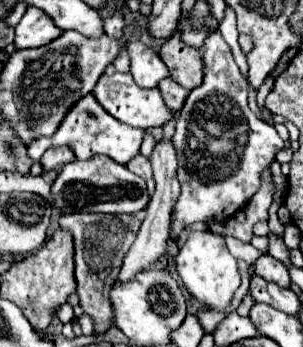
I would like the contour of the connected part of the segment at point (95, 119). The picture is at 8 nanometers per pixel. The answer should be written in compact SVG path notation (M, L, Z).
M89 94L87 98L79 100L79 104L75 104L75 108L71 108L71 112L67 112L67 120L63 120L63 124L57 128L55 136L51 138L43 138L43 140L33 140L29 144L27 156L31 160L39 160L41 154L49 148L49 146L71 146L77 160L89 160L95 154L103 154L109 156L111 160L115 160L117 164L127 166L129 160L133 160L139 154L141 142L143 142L145 130L141 128L133 128L133 126L125 126L123 122L115 120L111 114L107 114L97 100L93 98L93 94Z

